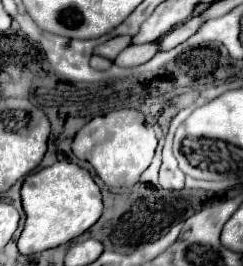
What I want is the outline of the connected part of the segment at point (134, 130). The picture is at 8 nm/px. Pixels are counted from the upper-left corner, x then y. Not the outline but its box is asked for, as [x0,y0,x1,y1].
[73,109,157,187]

